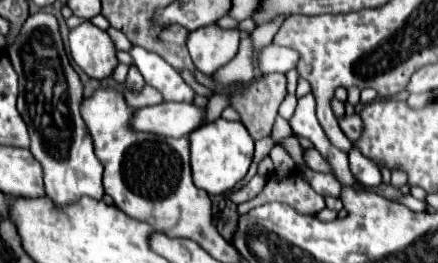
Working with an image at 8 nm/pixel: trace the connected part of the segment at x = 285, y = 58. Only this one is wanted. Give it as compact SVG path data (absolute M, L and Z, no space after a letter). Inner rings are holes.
M269 44L269 46L259 50L257 62L259 62L261 74L271 74L271 72L283 72L285 74L297 66L297 52L291 48Z

